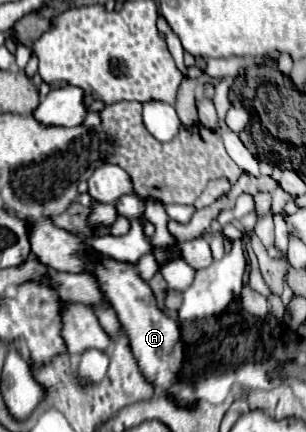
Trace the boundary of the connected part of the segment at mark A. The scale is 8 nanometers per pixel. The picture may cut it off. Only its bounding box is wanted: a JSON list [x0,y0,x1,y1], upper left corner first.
[27,220,183,388]

